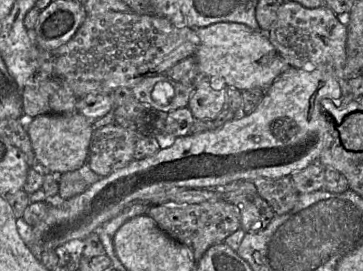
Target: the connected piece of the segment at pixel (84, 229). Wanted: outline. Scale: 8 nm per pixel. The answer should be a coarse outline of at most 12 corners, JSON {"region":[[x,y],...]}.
{"region":[[331,68],[282,73],[250,114],[176,138],[49,207],[55,250],[170,189],[317,163]]}

